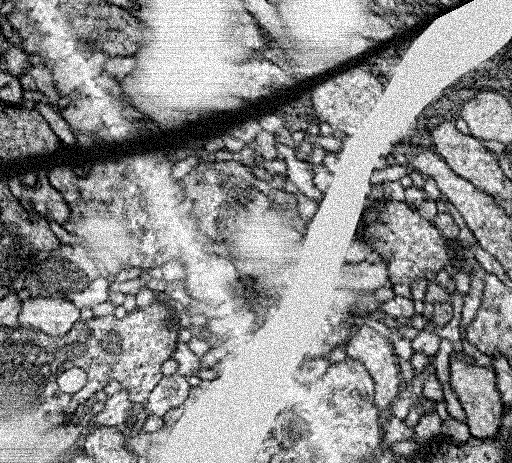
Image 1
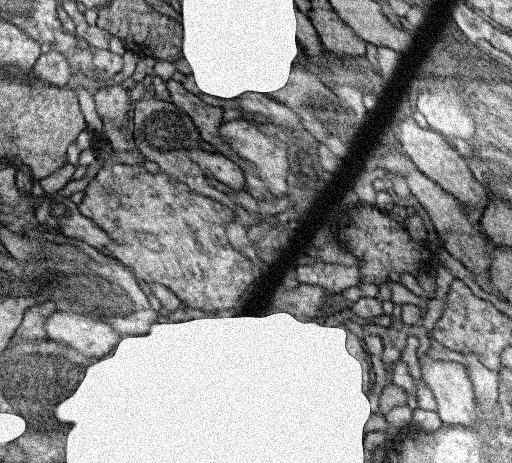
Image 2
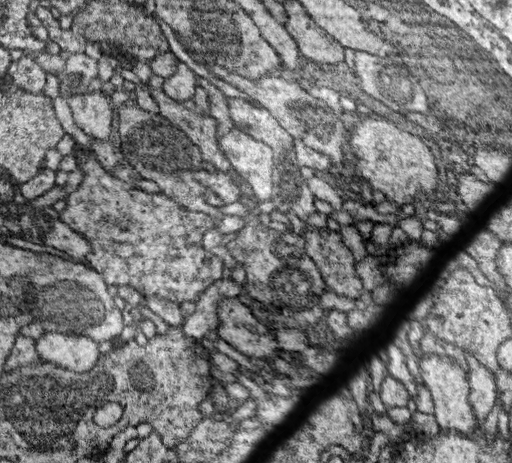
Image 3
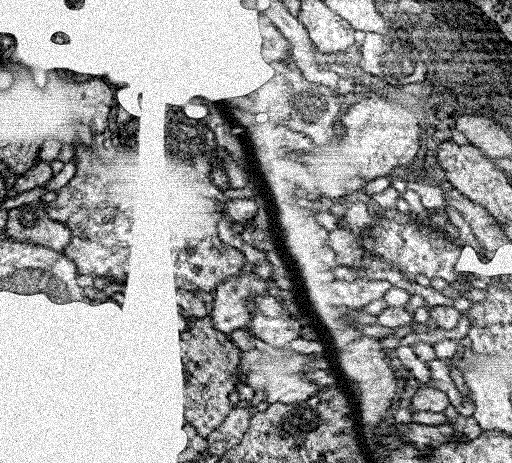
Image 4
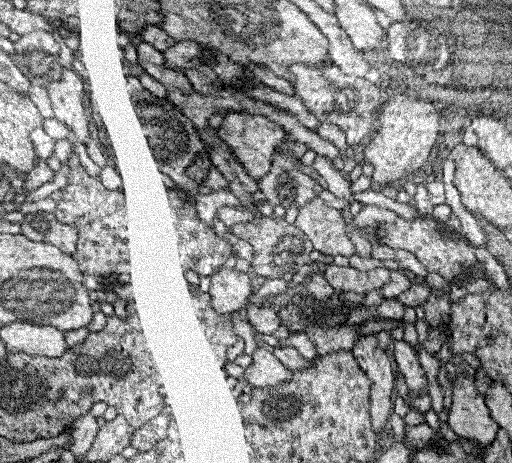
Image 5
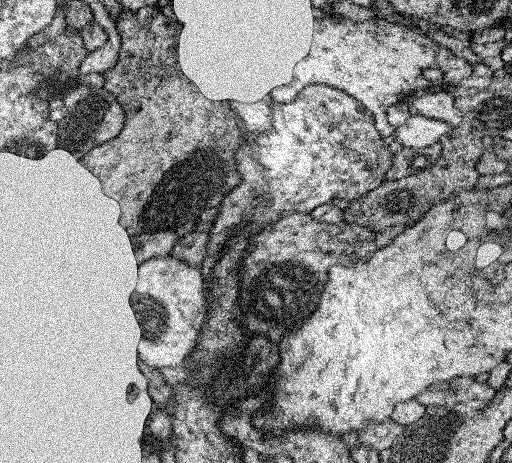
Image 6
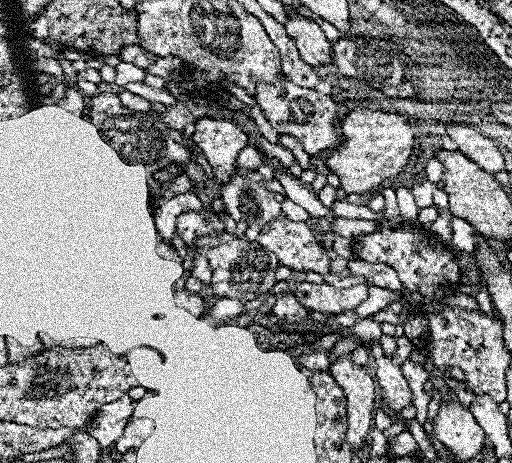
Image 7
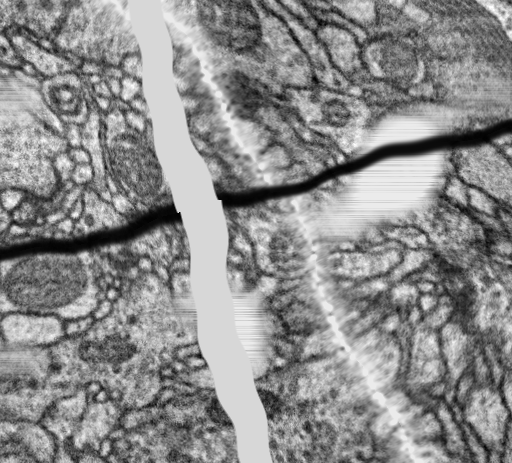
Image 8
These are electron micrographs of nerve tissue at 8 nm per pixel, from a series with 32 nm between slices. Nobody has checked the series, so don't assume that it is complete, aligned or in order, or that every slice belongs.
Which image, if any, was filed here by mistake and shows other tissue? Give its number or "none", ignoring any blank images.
6

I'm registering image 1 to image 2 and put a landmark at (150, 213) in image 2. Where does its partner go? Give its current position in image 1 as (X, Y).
(109, 180)

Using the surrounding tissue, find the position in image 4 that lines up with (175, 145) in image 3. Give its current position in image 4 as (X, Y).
(190, 131)

